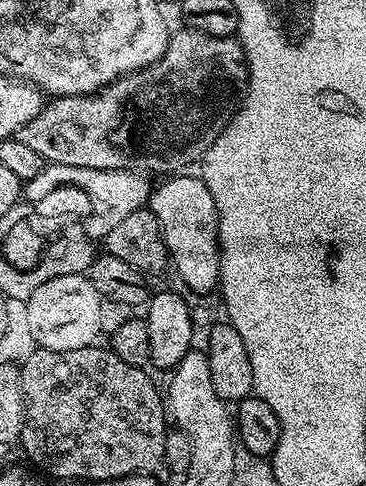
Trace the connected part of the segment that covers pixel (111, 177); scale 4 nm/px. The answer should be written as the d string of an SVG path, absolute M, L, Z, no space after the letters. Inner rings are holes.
M46 163L45 167L36 177L31 177L24 184L23 195L28 202L37 205L48 197L52 191L60 187L78 187L89 198L89 220L85 227L97 238L104 240L106 235L123 221L130 213L135 213L140 207L146 206L151 194L151 183L144 174L136 171L124 171L123 169L87 169L86 167L72 167L71 165L59 165L58 163Z

